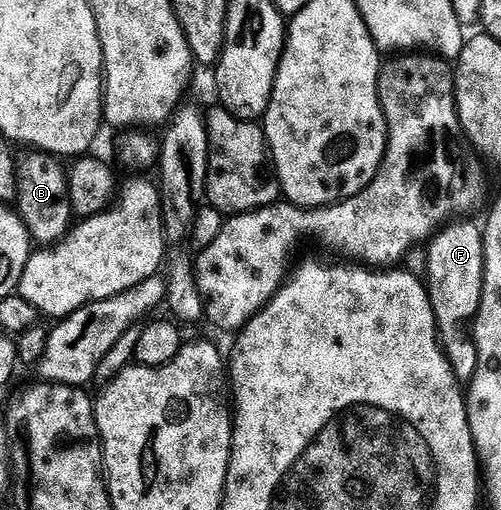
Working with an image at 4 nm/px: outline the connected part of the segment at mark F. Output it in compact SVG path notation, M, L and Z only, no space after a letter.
M457 218L446 223L444 227L433 233L425 248L424 279L427 281L429 301L437 319L437 334L441 347L445 349L445 357L451 362L451 370L458 382L472 380L477 365L477 347L473 341L472 326L477 319L477 311L483 298L483 278L485 277L485 237L482 229L477 228L469 218Z

